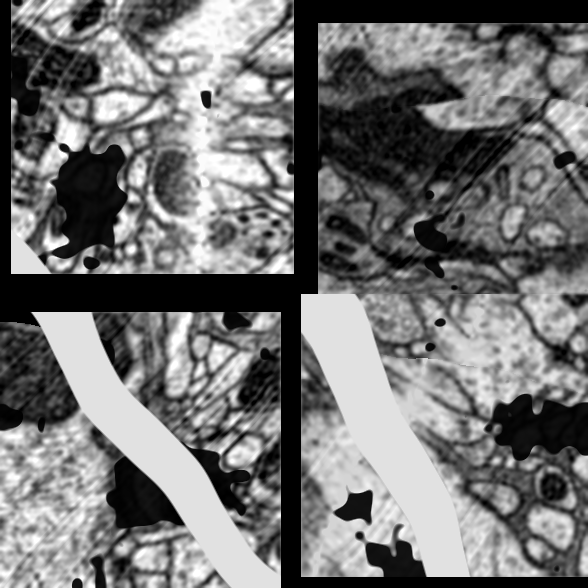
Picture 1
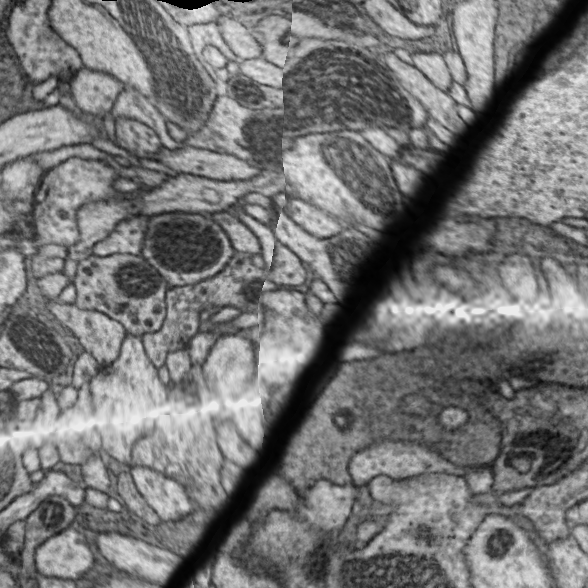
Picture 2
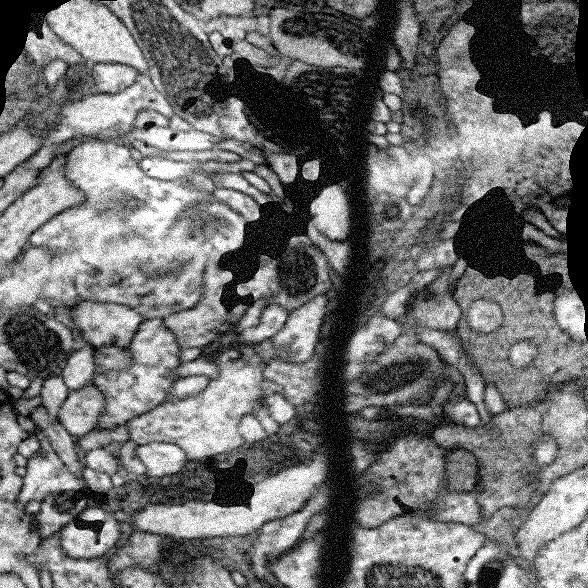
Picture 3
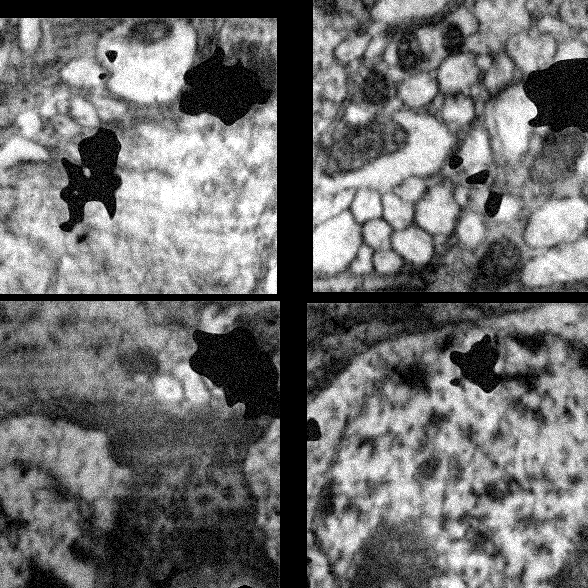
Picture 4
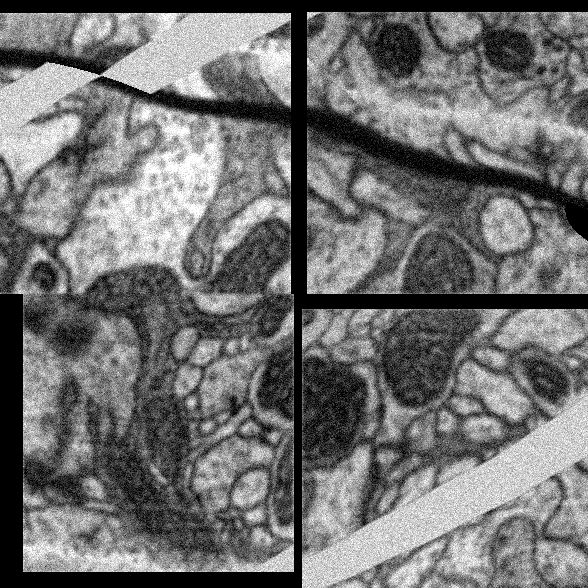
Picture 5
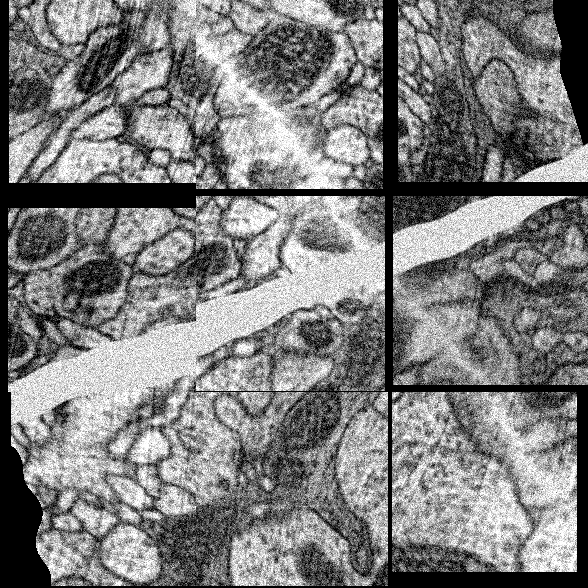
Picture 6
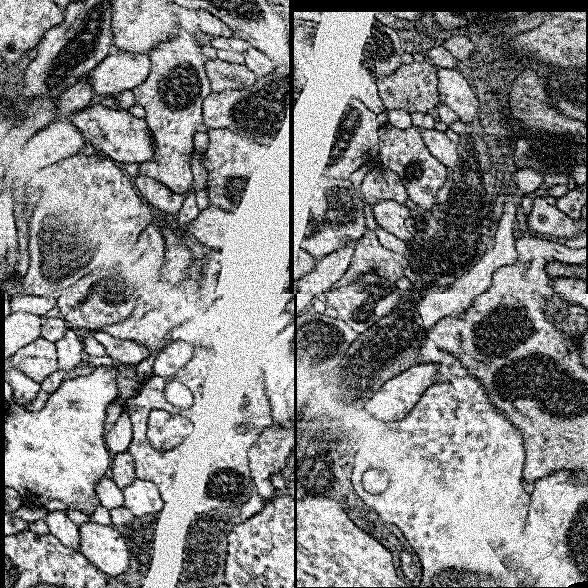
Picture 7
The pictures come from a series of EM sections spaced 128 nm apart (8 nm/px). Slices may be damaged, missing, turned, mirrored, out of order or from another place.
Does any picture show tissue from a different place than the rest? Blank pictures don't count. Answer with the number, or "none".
4

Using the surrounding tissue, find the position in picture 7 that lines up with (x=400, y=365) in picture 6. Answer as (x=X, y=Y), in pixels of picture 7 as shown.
(x=391, y=376)

